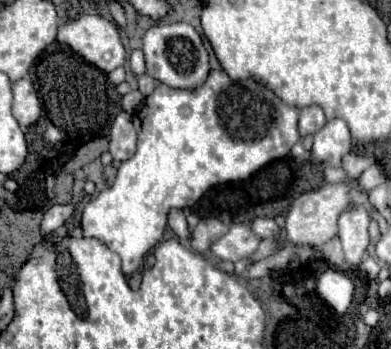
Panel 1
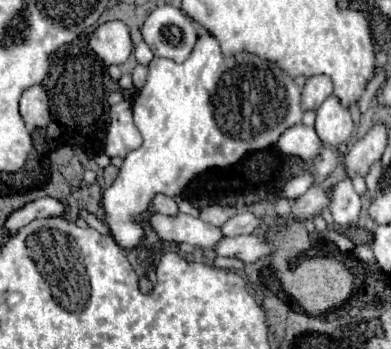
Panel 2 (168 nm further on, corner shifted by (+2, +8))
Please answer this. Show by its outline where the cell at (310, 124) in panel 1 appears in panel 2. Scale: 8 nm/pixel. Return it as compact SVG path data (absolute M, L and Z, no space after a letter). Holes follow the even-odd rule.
M312 76L306 80L302 92L302 110L316 110L332 94L332 82L326 76Z

